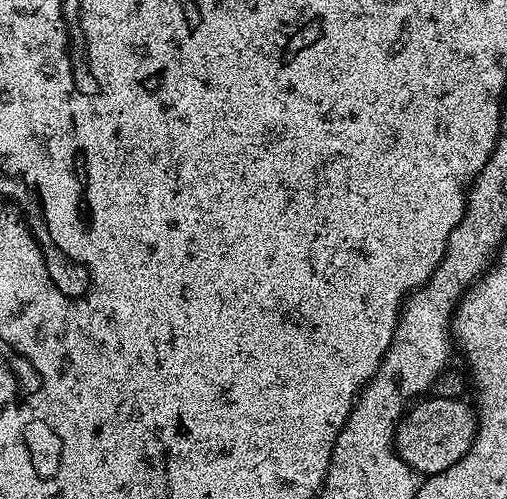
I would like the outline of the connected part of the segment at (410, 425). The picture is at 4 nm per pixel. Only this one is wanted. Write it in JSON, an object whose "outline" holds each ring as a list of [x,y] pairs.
{"outline":[[[422,398],[412,404],[397,422],[397,432],[393,445],[397,456],[422,477],[438,475],[443,469],[451,469],[471,449],[473,438],[477,436],[477,416],[474,408],[465,404],[464,398],[434,399]]]}

